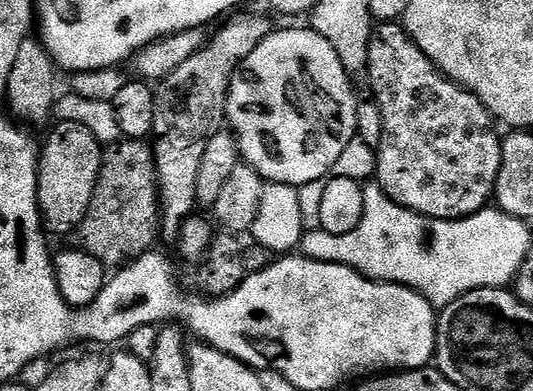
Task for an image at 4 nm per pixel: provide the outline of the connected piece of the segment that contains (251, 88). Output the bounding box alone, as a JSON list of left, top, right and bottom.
[226,27,358,186]

